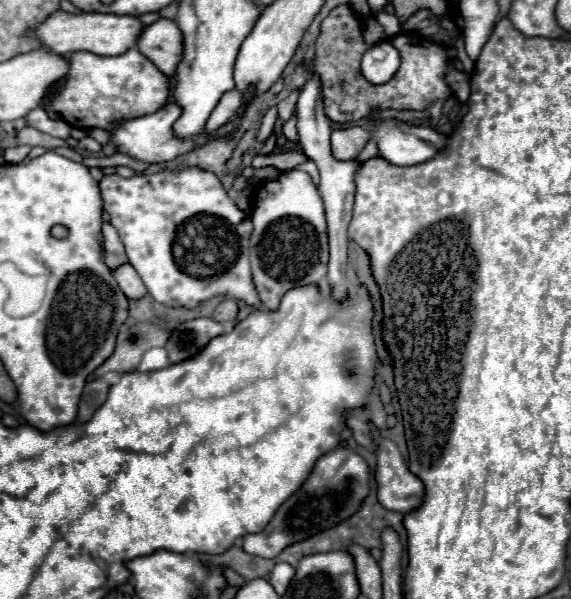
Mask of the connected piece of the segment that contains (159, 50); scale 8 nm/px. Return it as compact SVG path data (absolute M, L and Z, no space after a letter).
M160 17L158 21L144 25L136 47L164 75L172 77L178 61L182 59L182 33L174 21Z

